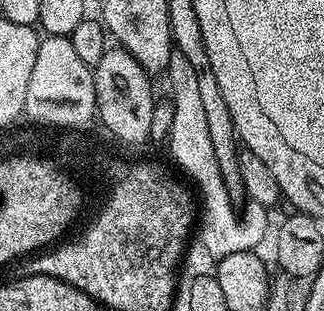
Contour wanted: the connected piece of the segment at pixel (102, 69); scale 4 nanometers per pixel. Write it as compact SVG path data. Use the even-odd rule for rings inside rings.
M117 45L107 46L104 57L92 69L94 73L94 92L96 93L96 115L102 123L122 143L142 143L154 127L154 91L150 88L151 76L139 65L136 57Z

